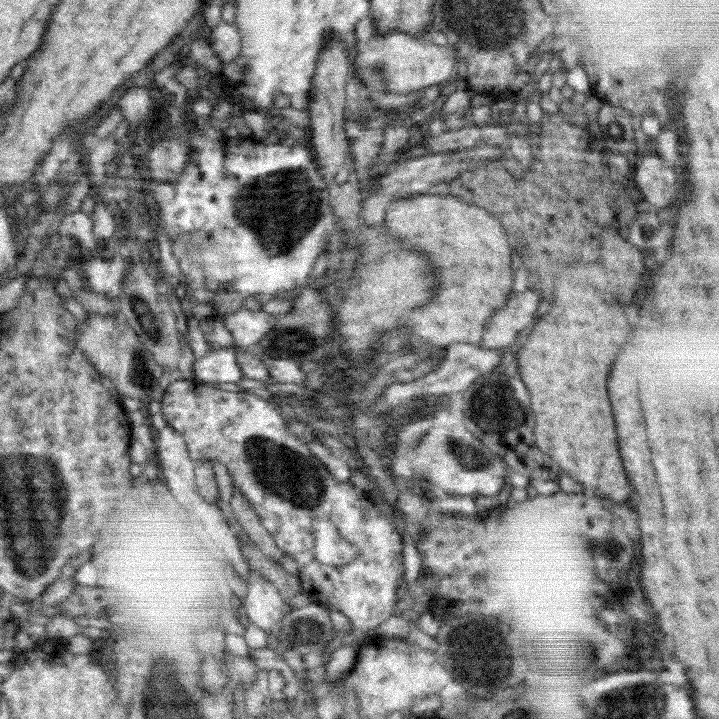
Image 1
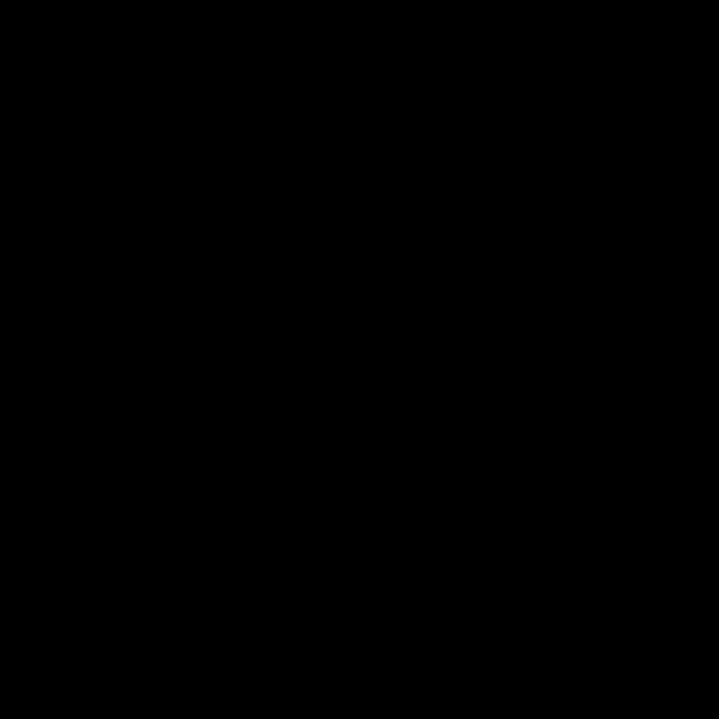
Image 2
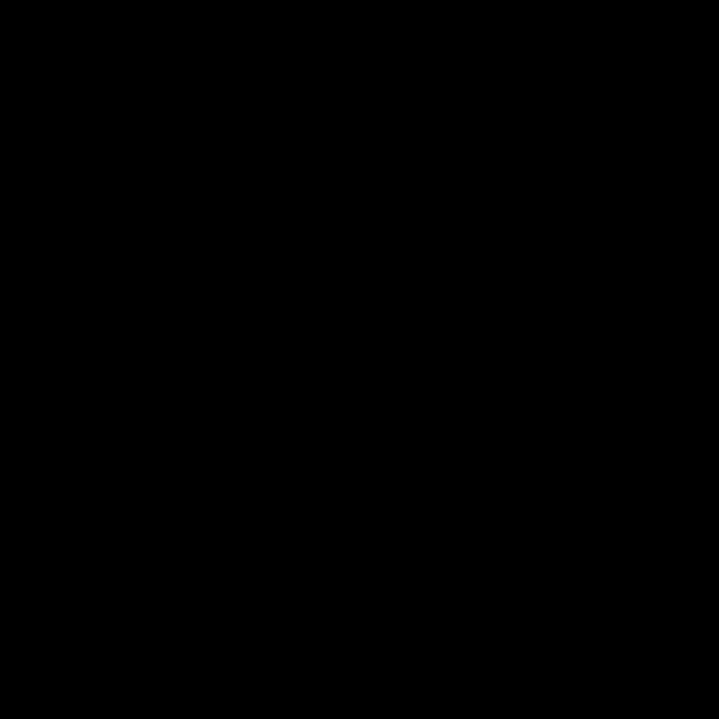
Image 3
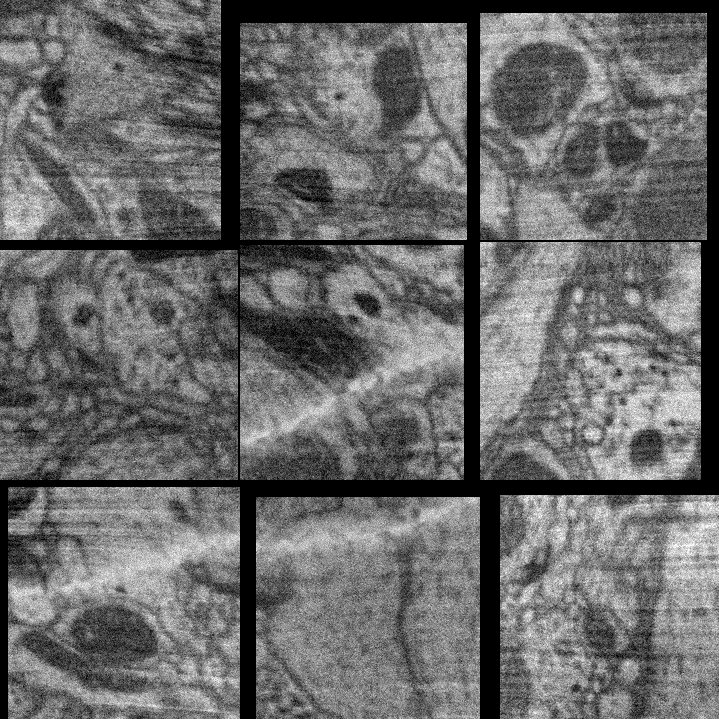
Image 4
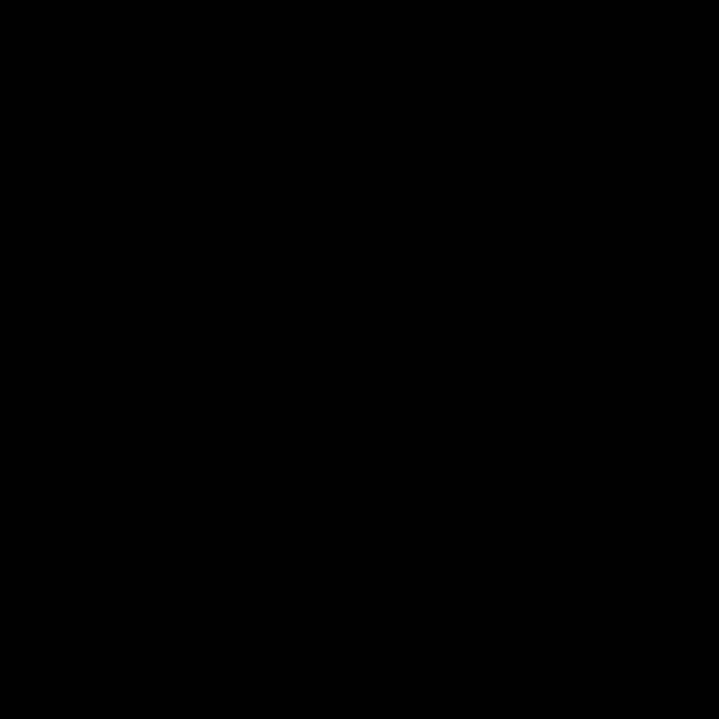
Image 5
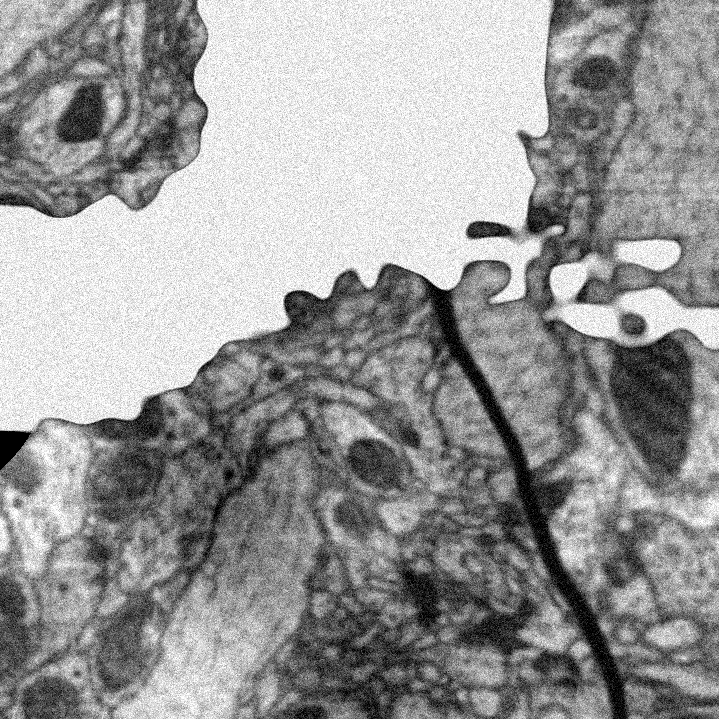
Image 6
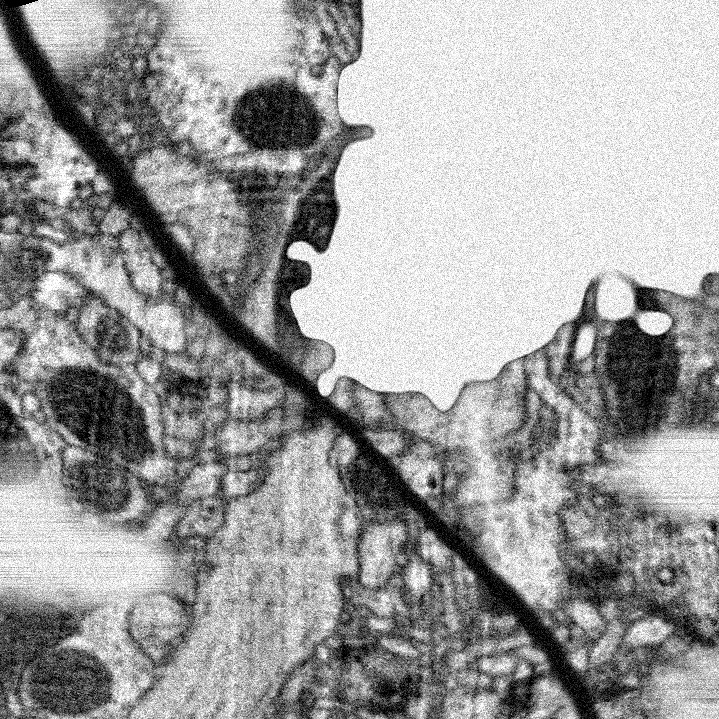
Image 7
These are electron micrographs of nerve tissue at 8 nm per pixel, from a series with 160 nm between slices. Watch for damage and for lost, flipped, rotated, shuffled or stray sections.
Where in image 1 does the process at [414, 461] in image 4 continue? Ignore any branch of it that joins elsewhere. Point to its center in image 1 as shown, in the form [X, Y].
[205, 521]

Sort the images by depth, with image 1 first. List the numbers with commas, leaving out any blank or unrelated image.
1, 4, 6, 7

